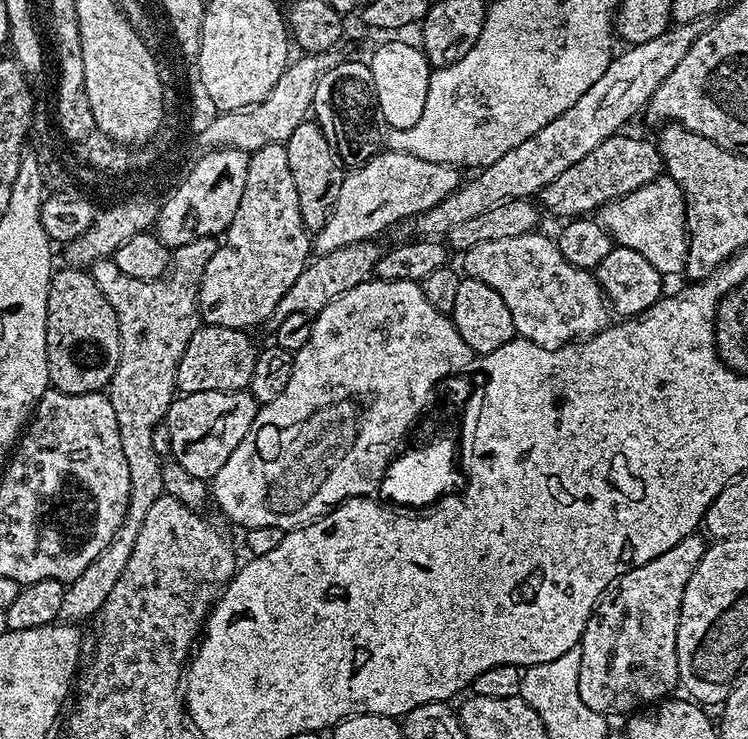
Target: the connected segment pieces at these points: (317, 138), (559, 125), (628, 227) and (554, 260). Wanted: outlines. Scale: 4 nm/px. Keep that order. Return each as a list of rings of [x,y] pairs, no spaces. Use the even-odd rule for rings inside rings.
[[[312,118],[301,122],[298,130],[290,134],[284,149],[286,158],[290,161],[290,175],[293,176],[294,188],[298,193],[298,210],[303,224],[308,231],[315,232],[328,221],[346,175],[345,169],[333,154],[330,142],[326,142],[326,134],[322,134],[322,130]]]
[[[701,18],[685,24],[673,23],[658,38],[650,38],[650,42],[633,44],[625,47],[624,53],[613,55],[610,66],[606,66],[606,74],[566,110],[566,114],[558,114],[554,122],[542,126],[538,134],[526,138],[522,146],[514,146],[514,150],[506,150],[498,162],[479,169],[473,180],[465,179],[459,188],[455,188],[442,202],[438,202],[430,210],[421,212],[415,217],[415,235],[420,238],[442,238],[454,226],[466,222],[485,210],[491,210],[507,200],[522,200],[532,198],[539,193],[562,170],[570,170],[574,162],[586,158],[594,146],[606,142],[606,138],[617,135],[627,120],[643,113],[648,106],[649,98],[670,78],[674,66],[686,58],[686,50],[694,46],[698,38],[708,29],[709,21]]]
[[[661,174],[656,179],[646,182],[646,186],[638,186],[636,190],[603,204],[598,209],[598,219],[608,235],[621,248],[638,250],[650,266],[657,268],[661,274],[668,272],[683,273],[686,254],[688,253],[688,229],[684,223],[684,195],[680,189],[681,181],[668,174]]]
[[[537,230],[518,234],[518,238],[497,238],[494,242],[478,242],[478,246],[471,250],[473,257],[480,256],[472,268],[471,275],[477,280],[484,280],[486,286],[490,286],[490,290],[498,290],[502,302],[506,302],[506,310],[510,310],[510,318],[514,318],[519,339],[530,340],[540,348],[561,348],[568,343],[590,338],[608,327],[610,305],[605,300],[603,292],[594,291],[593,273],[589,269],[576,268],[570,262],[566,262],[566,258],[562,258],[562,250],[558,250],[555,239],[551,235],[543,236],[542,232]],[[487,252],[500,257],[488,261],[484,257]]]

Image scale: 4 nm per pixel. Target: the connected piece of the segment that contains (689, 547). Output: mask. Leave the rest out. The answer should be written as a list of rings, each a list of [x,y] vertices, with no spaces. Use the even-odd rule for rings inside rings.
[[[693,534],[682,538],[682,542],[678,542],[678,546],[670,546],[666,554],[658,554],[658,558],[650,558],[646,566],[638,566],[621,576],[615,581],[610,595],[596,605],[592,617],[586,622],[584,636],[578,645],[582,650],[578,694],[582,702],[590,706],[590,710],[600,712],[606,718],[613,718],[612,716],[618,715],[619,712],[632,714],[665,699],[671,693],[668,691],[677,687],[680,675],[676,635],[682,594],[686,590],[686,582],[690,582],[690,574],[694,574],[702,558],[705,547],[706,540],[703,535]]]

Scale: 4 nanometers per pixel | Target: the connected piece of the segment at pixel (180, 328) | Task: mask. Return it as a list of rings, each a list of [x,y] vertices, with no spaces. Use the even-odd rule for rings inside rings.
[[[214,236],[186,242],[182,254],[180,254],[184,256],[178,257],[177,260],[175,257],[171,261],[170,271],[161,276],[159,280],[130,278],[130,274],[122,274],[122,270],[118,270],[115,259],[112,258],[99,260],[90,265],[94,282],[98,282],[98,290],[102,290],[106,302],[110,302],[110,306],[118,318],[118,334],[120,335],[118,366],[110,378],[106,395],[110,406],[114,406],[114,418],[118,418],[118,434],[122,438],[122,454],[126,454],[126,467],[130,469],[130,498],[126,506],[126,514],[122,518],[122,526],[118,526],[114,538],[110,538],[110,546],[106,546],[106,550],[102,550],[102,554],[98,554],[98,558],[94,558],[94,562],[89,564],[78,578],[67,583],[59,611],[60,620],[63,623],[80,624],[82,620],[88,619],[89,621],[99,612],[105,604],[106,598],[110,598],[110,590],[114,590],[118,578],[122,578],[122,570],[126,570],[126,562],[130,562],[130,553],[134,550],[134,542],[138,540],[138,530],[142,530],[142,522],[146,522],[146,514],[150,510],[150,506],[154,506],[154,502],[158,502],[158,498],[164,495],[162,486],[164,464],[162,457],[154,452],[154,428],[165,423],[168,407],[172,405],[178,392],[176,386],[178,362],[182,358],[190,338],[202,327],[198,299],[200,275],[204,269],[203,264],[210,262],[210,258],[214,258],[217,243],[217,237]]]

